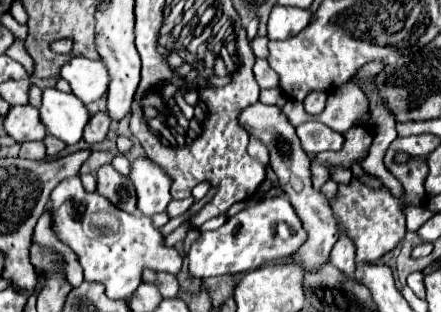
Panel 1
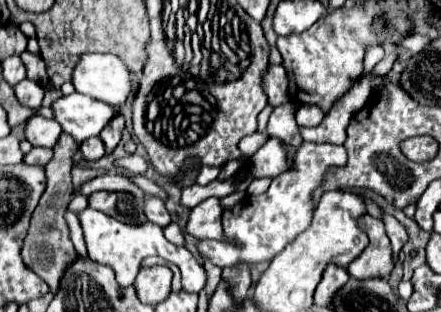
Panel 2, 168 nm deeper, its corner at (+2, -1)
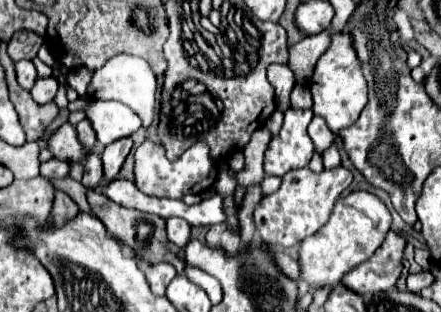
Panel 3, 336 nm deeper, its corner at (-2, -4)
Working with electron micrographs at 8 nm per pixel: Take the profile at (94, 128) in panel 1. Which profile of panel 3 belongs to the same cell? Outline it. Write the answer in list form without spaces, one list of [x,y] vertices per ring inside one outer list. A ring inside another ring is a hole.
[[[92,152],[84,160],[84,178],[82,184],[88,188],[98,188],[102,180],[102,160],[98,152]]]

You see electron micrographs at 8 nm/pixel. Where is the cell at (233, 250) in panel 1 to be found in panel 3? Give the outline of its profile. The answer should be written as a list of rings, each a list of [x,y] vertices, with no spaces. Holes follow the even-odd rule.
[[[306,166],[286,172],[282,176],[280,188],[264,196],[260,204],[254,208],[252,220],[260,238],[270,248],[288,248],[298,244],[302,238],[314,234],[320,226],[324,226],[334,202],[350,186],[350,182],[352,182],[352,172],[344,166],[336,166],[332,170],[322,170],[322,172],[312,172]]]

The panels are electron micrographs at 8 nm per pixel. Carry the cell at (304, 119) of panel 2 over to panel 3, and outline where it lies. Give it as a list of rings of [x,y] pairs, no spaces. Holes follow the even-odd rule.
[[[320,116],[312,118],[312,122],[308,126],[308,136],[312,138],[312,142],[316,146],[316,152],[320,152],[320,154],[322,154],[322,150],[326,150],[334,142],[334,134],[326,126],[326,120]]]

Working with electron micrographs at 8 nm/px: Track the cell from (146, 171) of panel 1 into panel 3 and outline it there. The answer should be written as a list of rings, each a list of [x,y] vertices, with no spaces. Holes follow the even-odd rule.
[[[166,218],[166,230],[168,230],[168,240],[178,244],[180,248],[186,246],[190,240],[190,224],[182,218]]]

